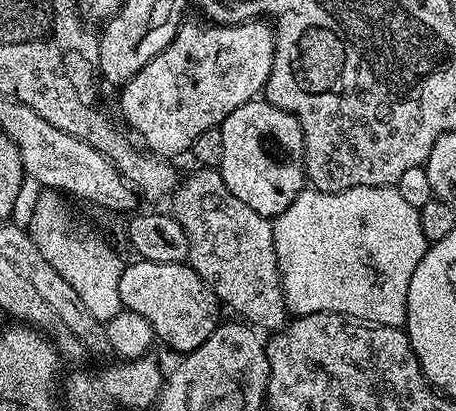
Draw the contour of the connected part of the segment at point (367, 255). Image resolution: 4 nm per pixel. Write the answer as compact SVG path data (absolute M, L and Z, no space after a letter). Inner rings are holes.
M379 185L378 187L354 187L337 193L322 193L311 187L305 188L272 221L272 243L276 252L276 266L280 268L280 285L284 288L284 304L289 314L296 317L305 317L308 313L339 313L340 316L355 319L361 323L374 325L390 325L400 327L405 324L408 312L406 311L406 291L410 287L410 275L414 275L414 267L424 257L430 242L424 237L422 223L420 222L420 210L410 207L402 195L394 187Z

